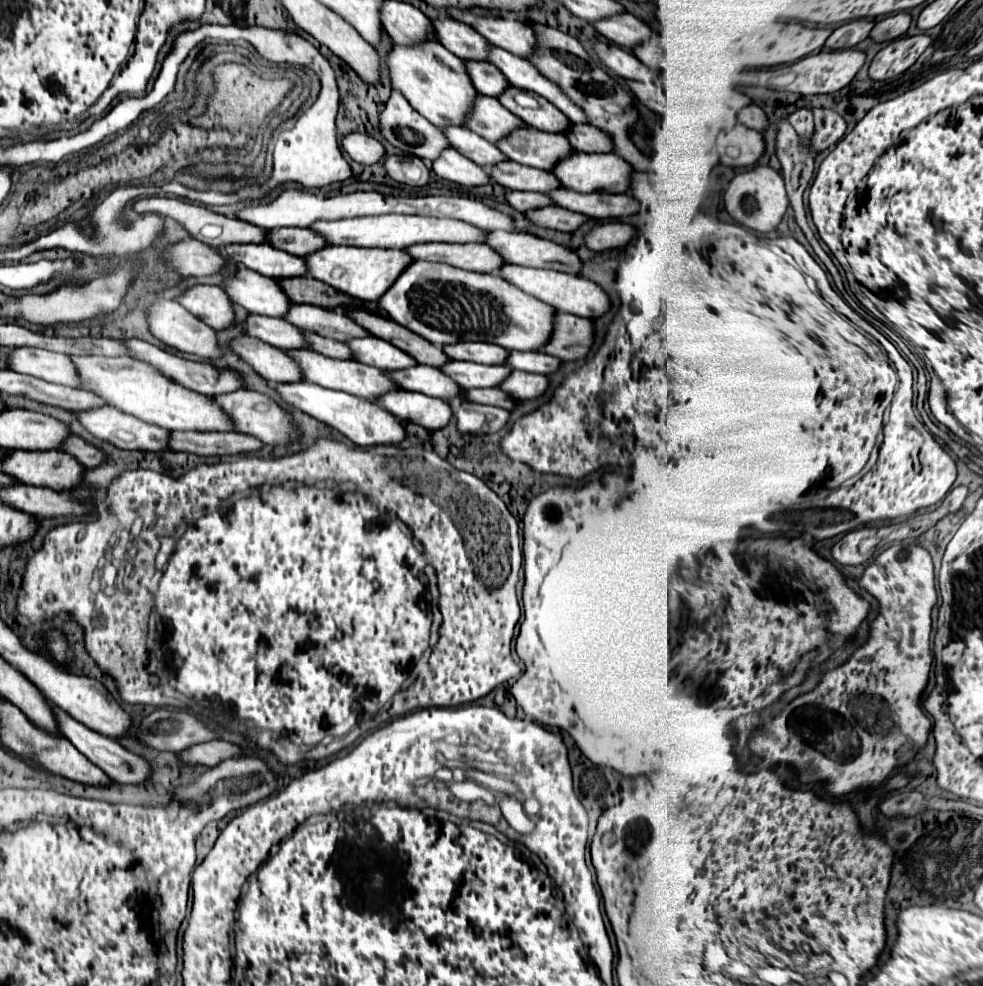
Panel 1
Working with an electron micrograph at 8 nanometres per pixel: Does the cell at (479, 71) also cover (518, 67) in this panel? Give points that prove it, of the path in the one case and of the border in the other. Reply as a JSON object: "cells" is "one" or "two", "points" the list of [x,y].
{"cells":"two","points":[[486,61],[496,66],[510,85]]}

